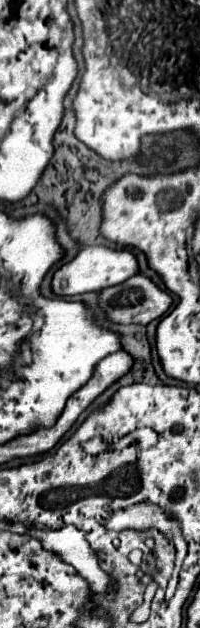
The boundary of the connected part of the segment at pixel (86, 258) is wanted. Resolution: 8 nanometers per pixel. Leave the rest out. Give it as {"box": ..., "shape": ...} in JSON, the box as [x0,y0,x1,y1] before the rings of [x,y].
{"box":[51,247,137,295],"shape":[[[83,247],[73,261],[63,263],[51,279],[51,291],[55,295],[83,295],[89,291],[99,291],[105,287],[113,287],[129,279],[137,273],[137,259],[125,249],[109,249],[109,247]]]}

